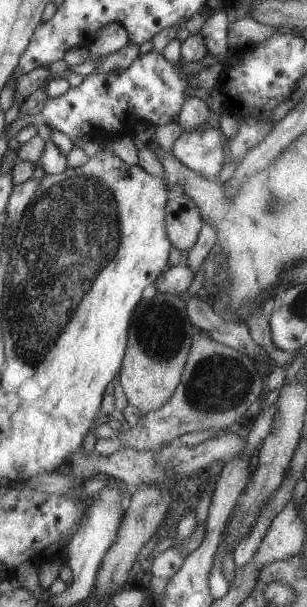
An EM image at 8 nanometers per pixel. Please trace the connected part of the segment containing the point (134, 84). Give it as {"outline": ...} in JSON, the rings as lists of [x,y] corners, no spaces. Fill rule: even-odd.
{"outline":[[[150,51],[145,54],[139,54],[124,69],[118,71],[108,71],[105,73],[90,73],[83,77],[83,81],[76,87],[70,87],[60,97],[52,100],[46,100],[45,105],[39,113],[31,117],[32,126],[48,126],[50,129],[56,129],[60,133],[68,135],[70,138],[78,136],[92,136],[119,138],[131,137],[131,131],[138,122],[152,123],[155,127],[164,125],[167,122],[176,121],[180,106],[184,104],[184,98],[196,90],[196,84],[192,77],[181,73],[178,63],[172,64],[158,51]]]}

